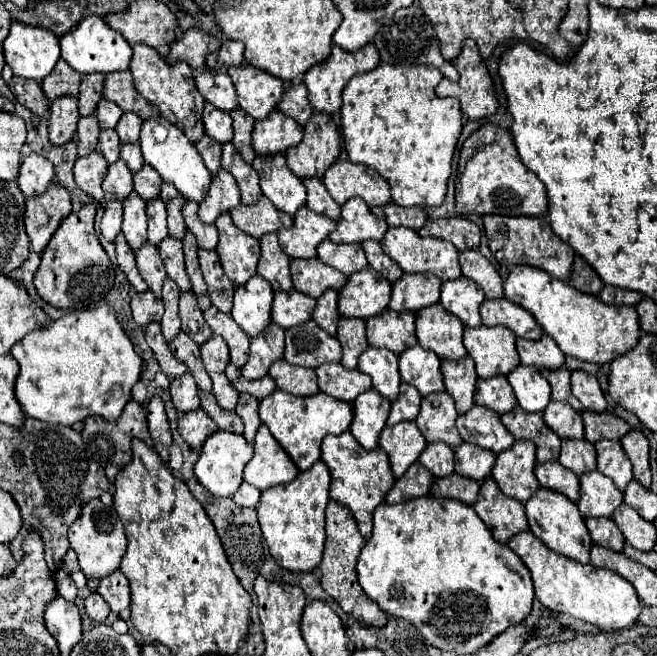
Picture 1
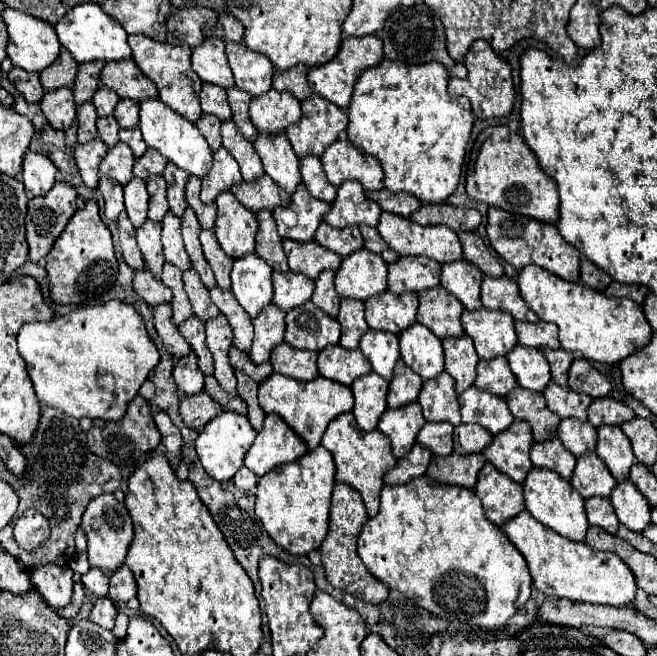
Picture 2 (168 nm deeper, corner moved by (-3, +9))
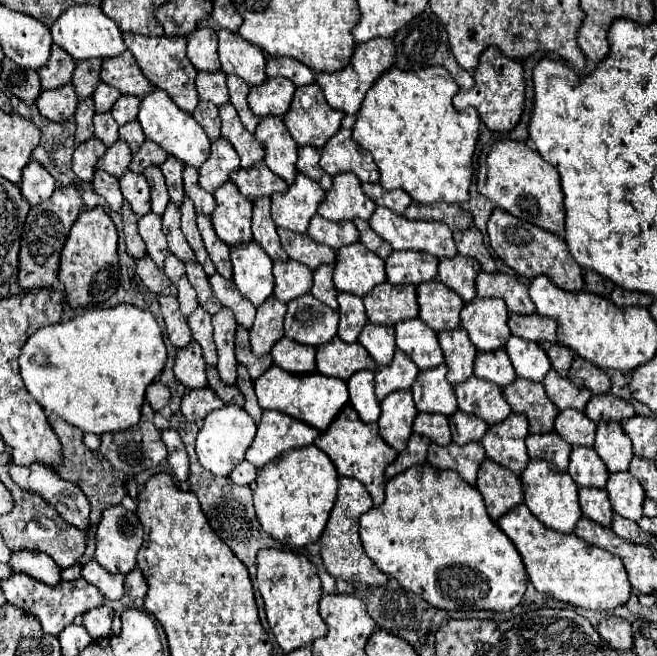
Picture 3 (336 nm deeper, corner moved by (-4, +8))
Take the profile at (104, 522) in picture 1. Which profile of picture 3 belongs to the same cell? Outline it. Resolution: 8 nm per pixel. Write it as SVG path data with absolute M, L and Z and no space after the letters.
M113 505L101 513L97 525L95 559L109 573L127 575L135 565L135 555L143 543L143 529L133 511Z

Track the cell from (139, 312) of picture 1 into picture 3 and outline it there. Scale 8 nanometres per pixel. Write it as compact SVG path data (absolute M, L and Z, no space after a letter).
M149 257L137 261L137 275L145 283L145 287L157 295L177 295L175 285L167 279L167 275L155 267Z

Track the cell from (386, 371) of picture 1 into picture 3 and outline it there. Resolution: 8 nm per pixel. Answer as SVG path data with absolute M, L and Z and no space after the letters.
M367 323L359 333L359 343L369 351L379 367L389 365L395 353L395 331L389 325Z

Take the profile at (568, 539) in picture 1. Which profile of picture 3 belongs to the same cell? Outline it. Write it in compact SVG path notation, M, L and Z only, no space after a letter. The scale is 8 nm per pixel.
M531 459L525 471L521 473L521 483L525 493L525 505L543 525L559 533L573 533L577 521L581 519L581 507L577 501L577 485L573 483L567 471L559 471L547 465L547 461Z

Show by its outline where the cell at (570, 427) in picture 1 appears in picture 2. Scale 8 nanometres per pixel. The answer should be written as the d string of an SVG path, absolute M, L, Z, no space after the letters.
M550 382L544 390L548 408L558 414L560 418L578 418L578 420L586 420L586 410L592 402L590 396L578 394L570 388L562 388L554 382Z

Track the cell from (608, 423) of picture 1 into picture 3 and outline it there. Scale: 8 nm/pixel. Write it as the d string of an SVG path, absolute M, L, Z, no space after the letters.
M607 393L607 395L593 395L587 403L585 415L599 423L599 421L623 421L635 415L635 409L631 403Z

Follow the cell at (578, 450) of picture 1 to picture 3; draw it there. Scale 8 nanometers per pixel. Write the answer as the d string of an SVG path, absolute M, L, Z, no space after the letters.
M565 409L555 419L555 431L571 445L593 447L597 425L577 409Z

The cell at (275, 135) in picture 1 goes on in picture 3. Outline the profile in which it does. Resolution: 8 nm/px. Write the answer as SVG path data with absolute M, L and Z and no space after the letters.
M285 77L267 79L263 85L253 87L249 93L249 107L259 117L267 115L283 115L289 111L295 95L295 85Z

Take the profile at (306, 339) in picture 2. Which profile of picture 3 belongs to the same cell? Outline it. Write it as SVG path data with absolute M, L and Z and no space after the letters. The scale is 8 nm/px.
M311 293L287 303L285 337L303 345L323 345L337 335L339 313L323 305Z

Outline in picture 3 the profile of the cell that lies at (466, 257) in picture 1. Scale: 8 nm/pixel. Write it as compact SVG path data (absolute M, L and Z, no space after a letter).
M471 225L469 229L465 231L453 231L453 237L455 237L455 245L457 245L457 251L465 257L473 257L481 263L483 271L487 273L497 273L497 265L493 261L493 257L489 255L485 243L483 243L483 235L479 233L479 229L475 225Z

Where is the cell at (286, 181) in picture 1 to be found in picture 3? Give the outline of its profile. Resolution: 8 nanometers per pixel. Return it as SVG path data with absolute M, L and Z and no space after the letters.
M265 117L259 121L255 139L265 149L265 165L279 175L287 185L295 181L297 175L297 145L291 139L281 117Z

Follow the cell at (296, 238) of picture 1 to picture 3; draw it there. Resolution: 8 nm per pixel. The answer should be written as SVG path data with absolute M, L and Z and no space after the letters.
M297 173L295 183L285 195L275 193L275 197L271 197L271 217L277 227L303 235L307 233L309 221L323 201L325 191L319 183L311 181L303 173Z

